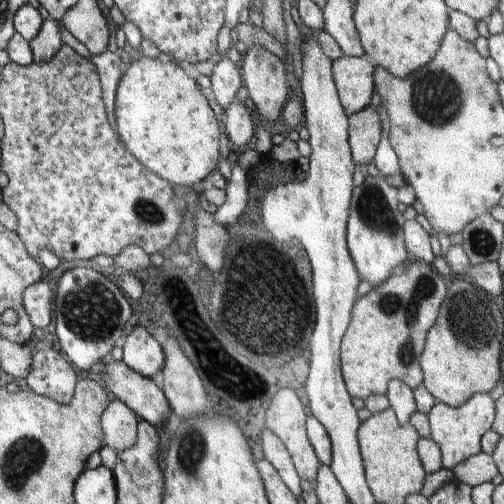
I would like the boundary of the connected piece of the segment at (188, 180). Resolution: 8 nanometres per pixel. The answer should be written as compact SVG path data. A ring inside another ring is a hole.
M139 58L129 64L119 80L115 94L115 130L121 144L145 166L149 172L169 182L171 186L193 186L207 180L219 168L219 126L207 98L199 92L197 84L173 62L163 64L151 58Z

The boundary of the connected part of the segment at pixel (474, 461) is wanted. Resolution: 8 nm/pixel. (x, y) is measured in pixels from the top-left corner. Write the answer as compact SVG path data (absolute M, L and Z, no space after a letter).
M483 452L475 454L475 456L469 456L465 458L463 462L459 462L457 466L453 466L453 476L455 480L467 484L471 490L479 484L485 484L485 482L491 482L493 476L497 476L499 472L495 470L495 464L493 464L493 456L487 456Z

